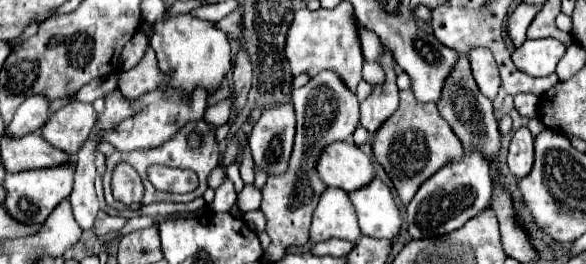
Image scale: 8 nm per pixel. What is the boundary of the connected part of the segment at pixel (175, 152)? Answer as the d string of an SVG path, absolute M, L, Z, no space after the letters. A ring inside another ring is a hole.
M205 119L189 121L189 123L185 123L185 125L183 125L183 127L181 127L169 141L165 141L163 145L153 147L153 149L143 149L143 151L141 151L141 149L135 149L135 151L129 151L129 153L125 153L125 151L115 151L115 153L111 153L111 155L105 157L105 165L107 165L107 169L105 169L105 175L103 175L103 187L105 187L105 201L107 201L109 207L115 207L115 209L139 209L139 207L149 205L149 203L155 203L155 201L191 201L191 199L201 197L201 195L205 193L205 189L207 189L207 175L219 165L219 143L217 143L217 139L215 139L215 127L209 125ZM189 131L199 131L199 133L203 135L203 145L201 145L199 149L189 149L189 145L187 145L187 135L189 135ZM119 161L129 163L129 165L139 173L139 177L141 177L141 181L143 181L145 193L143 193L143 199L141 199L139 203L123 205L123 203L115 201L113 195L111 195L111 187L109 187L109 183L111 183L111 171L113 171L113 167L115 167ZM153 163L167 165L167 167L179 167L179 169L193 169L193 171L197 173L197 177L199 177L199 187L197 187L195 191L191 191L191 193L185 193L185 195L161 193L161 191L153 189L153 185L149 183L147 173L145 173L147 167L153 165Z

